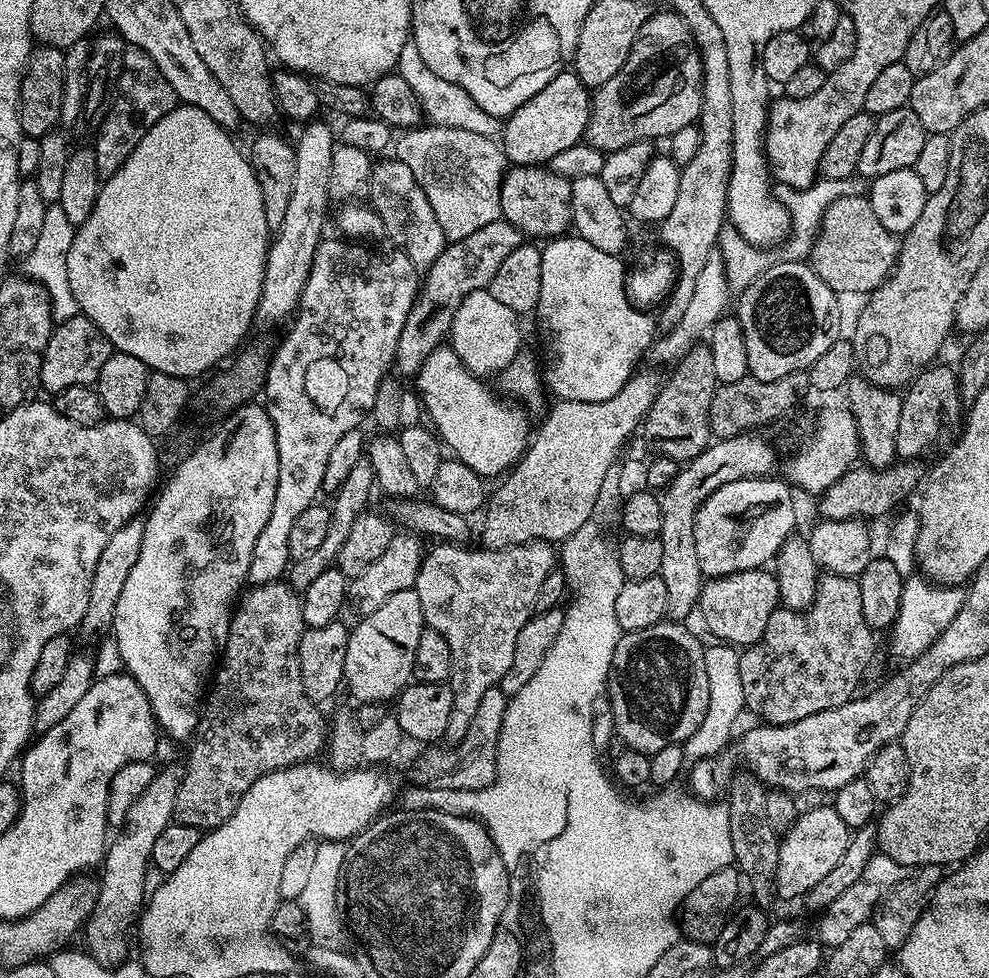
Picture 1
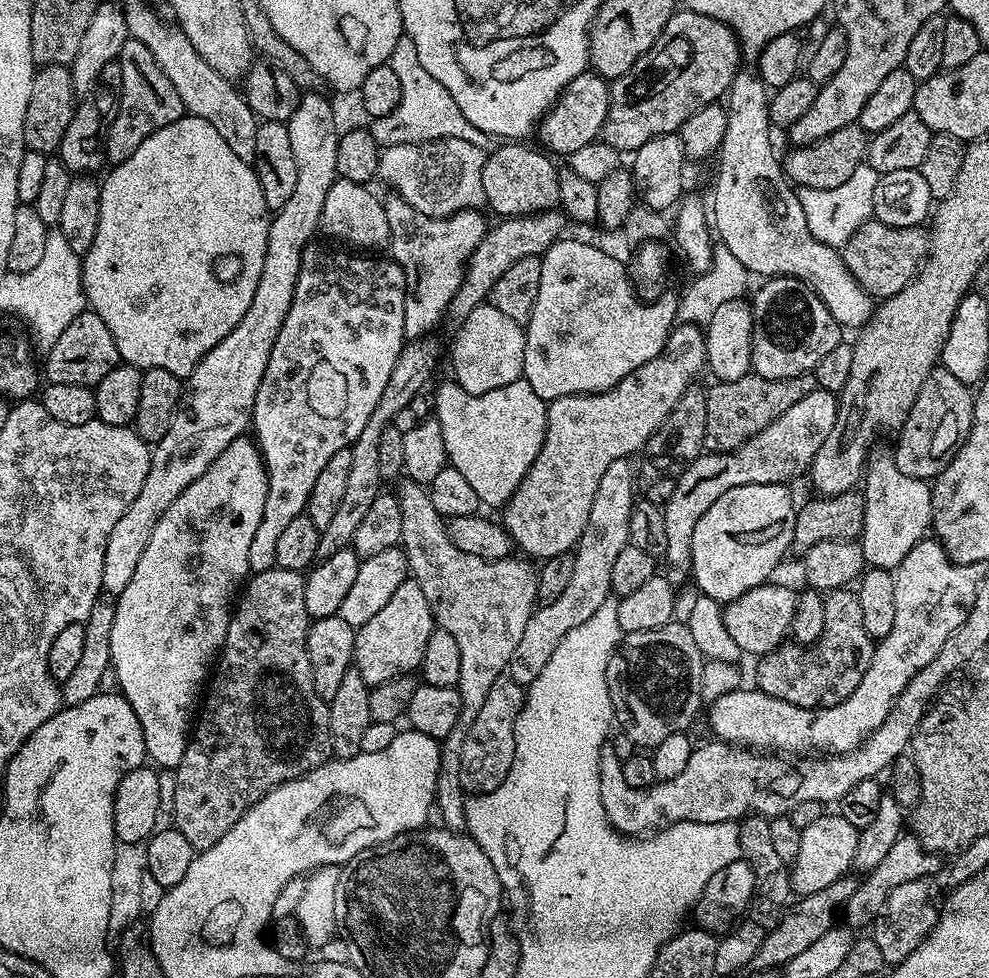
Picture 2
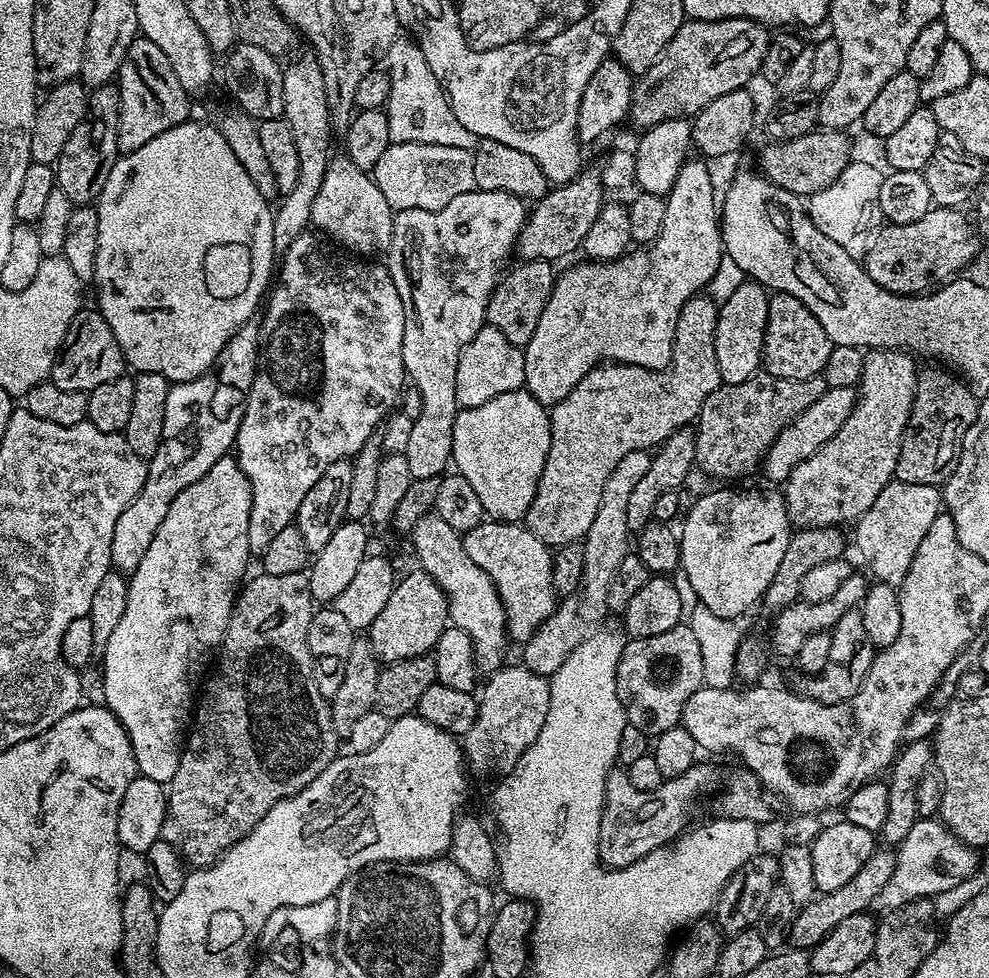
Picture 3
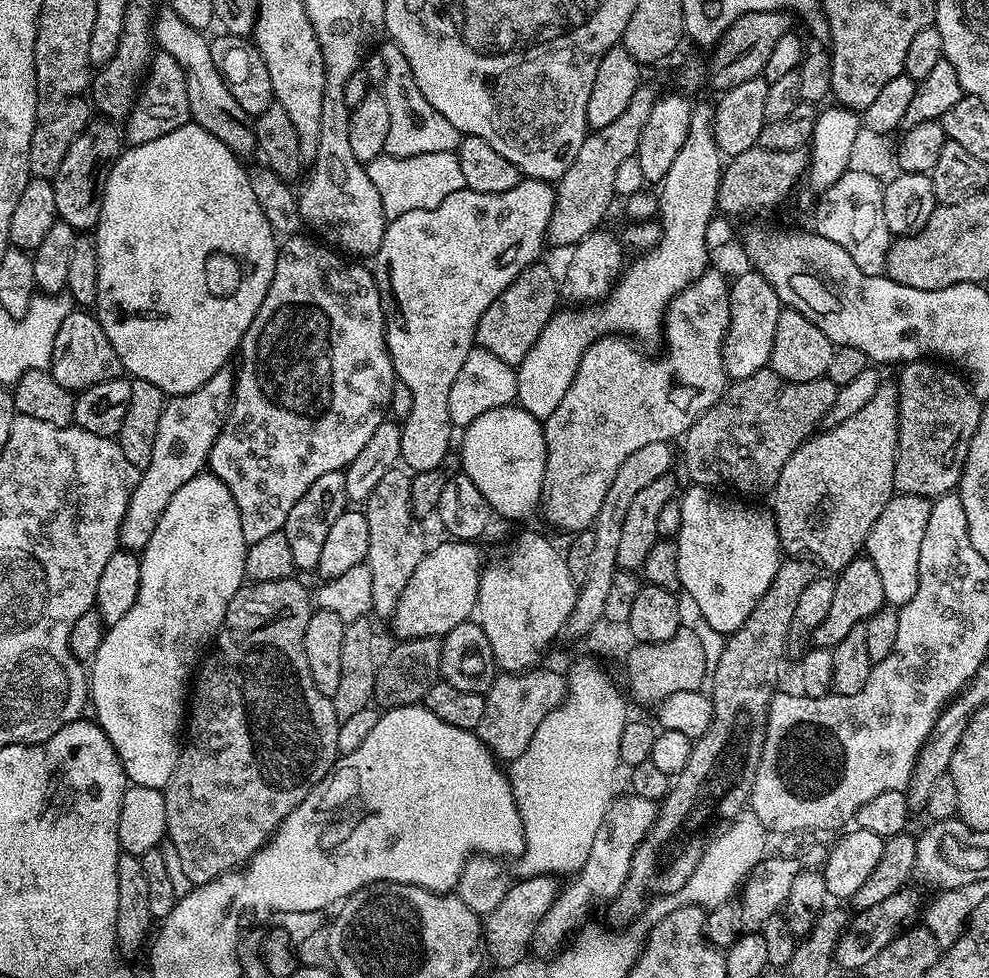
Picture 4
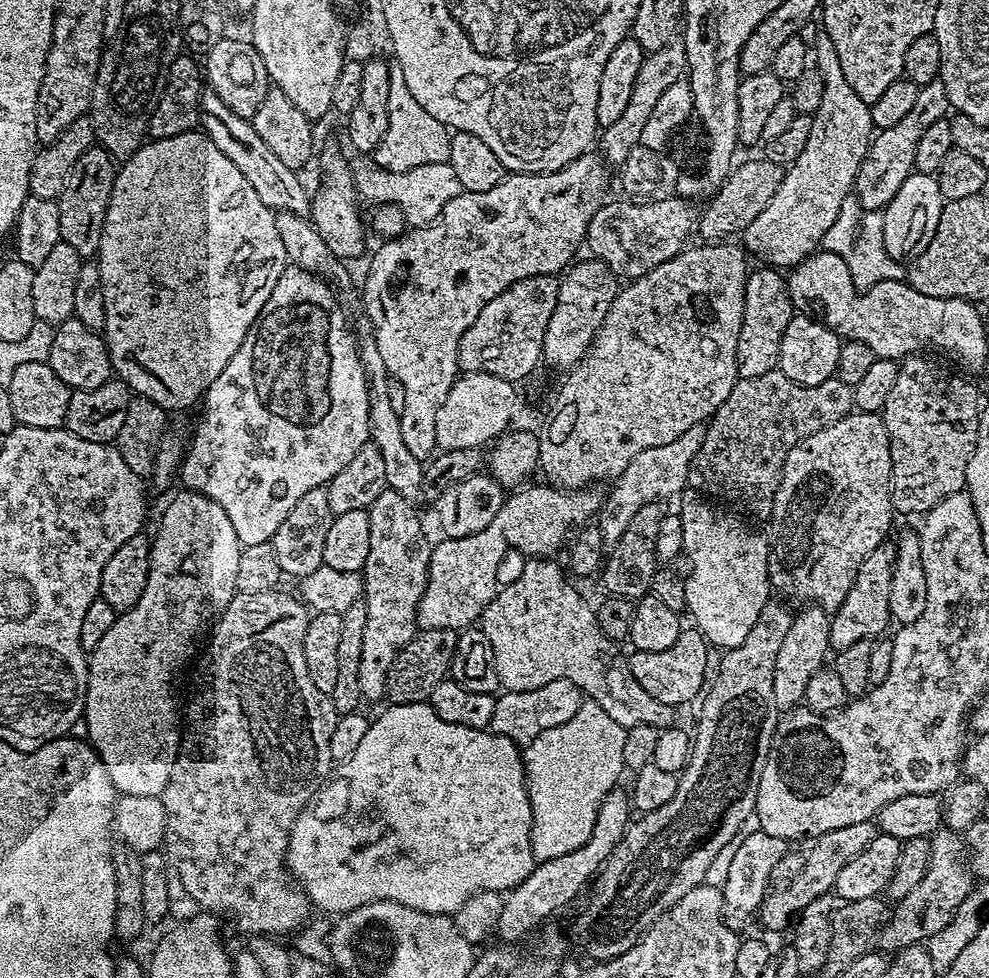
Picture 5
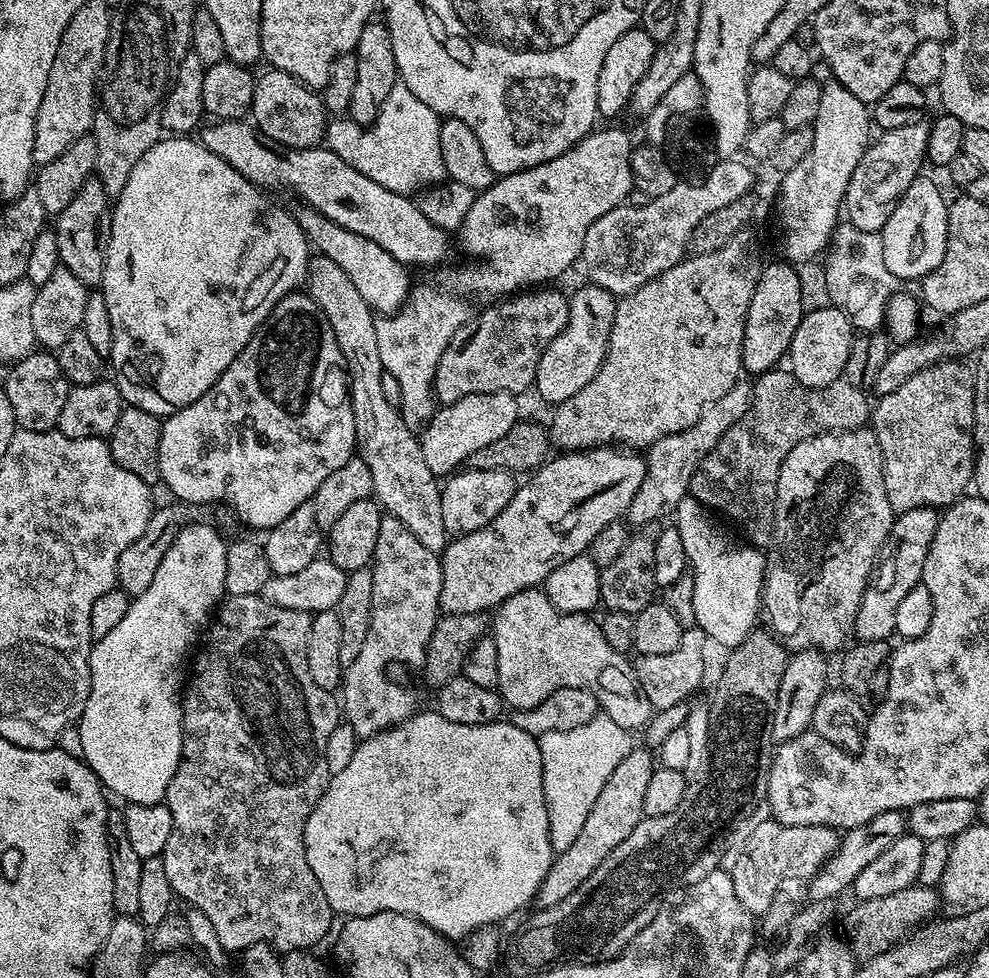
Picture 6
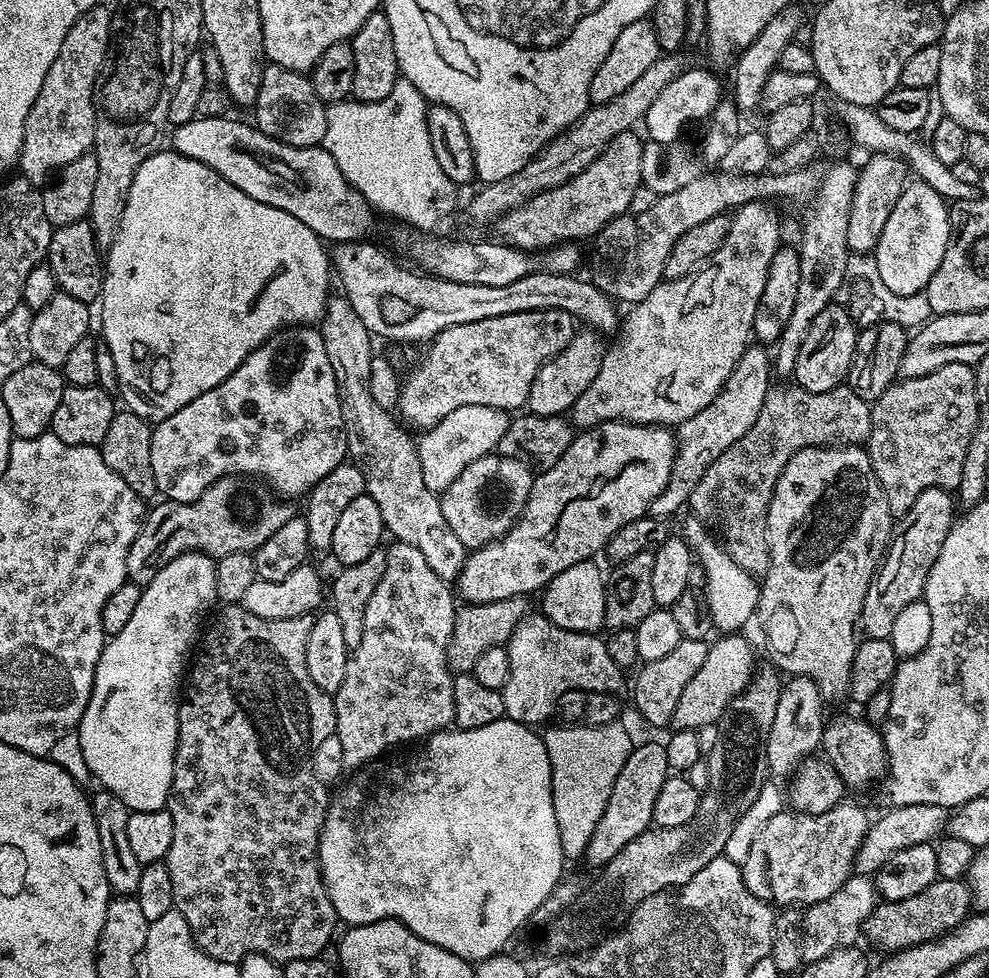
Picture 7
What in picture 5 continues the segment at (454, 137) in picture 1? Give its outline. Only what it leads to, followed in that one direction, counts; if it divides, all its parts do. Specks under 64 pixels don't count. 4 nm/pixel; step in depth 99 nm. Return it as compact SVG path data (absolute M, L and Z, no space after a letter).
M368 154L353 155L350 163L357 193L365 201L373 200L373 205L376 206L393 204L402 210L405 221L412 226L423 226L438 219L442 210L446 210L446 202L454 202L454 198L458 198L462 191L458 178L448 163L430 162L401 172L392 172L378 166L376 159Z

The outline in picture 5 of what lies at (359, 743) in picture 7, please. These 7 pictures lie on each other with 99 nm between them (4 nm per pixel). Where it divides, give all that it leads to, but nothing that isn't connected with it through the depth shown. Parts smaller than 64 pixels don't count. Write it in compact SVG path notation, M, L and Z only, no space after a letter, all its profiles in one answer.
M387 487L366 509L370 518L370 554L366 554L362 569L366 630L362 630L362 658L358 666L358 686L365 701L384 696L384 683L394 658L418 631L416 611L426 590L433 545L428 544L428 536L412 504L409 497Z

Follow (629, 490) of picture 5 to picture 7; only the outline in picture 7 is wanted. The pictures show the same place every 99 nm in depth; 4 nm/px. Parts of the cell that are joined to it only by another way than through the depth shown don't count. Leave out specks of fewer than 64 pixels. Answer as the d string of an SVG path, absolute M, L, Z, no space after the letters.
M750 346L742 354L738 366L734 366L730 378L726 378L724 388L714 398L714 402L710 402L706 410L698 410L694 418L678 425L674 432L676 457L672 473L662 494L654 498L651 515L657 518L672 518L680 507L683 509L687 505L690 494L694 494L694 486L698 486L702 474L706 474L710 462L714 462L718 454L722 454L722 450L734 446L734 442L738 442L738 438L742 438L742 434L746 434L746 430L754 426L754 418L758 418L762 402L766 402L770 387L768 379L773 379L773 376L774 364L770 359L769 349L764 346Z

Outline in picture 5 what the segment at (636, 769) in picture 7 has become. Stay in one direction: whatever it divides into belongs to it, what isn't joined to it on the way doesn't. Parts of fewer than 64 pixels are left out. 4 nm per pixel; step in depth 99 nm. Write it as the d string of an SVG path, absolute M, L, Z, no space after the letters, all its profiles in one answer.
M620 790L609 792L598 810L598 818L594 820L594 830L581 848L570 850L570 854L562 854L558 858L539 861L521 884L510 889L504 896L502 915L498 917L496 927L498 936L504 939L501 941L516 942L512 940L522 939L527 932L534 931L555 908L566 907L576 895L579 897L591 885L596 873L603 868L624 836L630 823L628 812L630 804L625 793L623 796Z

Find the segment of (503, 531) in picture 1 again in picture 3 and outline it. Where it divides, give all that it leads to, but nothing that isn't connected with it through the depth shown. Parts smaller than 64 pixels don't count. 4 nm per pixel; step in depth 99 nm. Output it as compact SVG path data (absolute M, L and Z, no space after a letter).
M707 294L691 296L686 306L682 306L674 338L672 362L668 367L652 372L649 368L633 364L602 364L590 370L590 374L586 374L586 378L582 378L582 382L578 382L578 386L566 394L566 398L551 405L550 454L546 454L534 502L530 502L530 510L524 519L525 527L549 548L577 543L583 539L586 530L594 522L598 501L602 498L602 486L606 486L606 478L610 478L614 466L618 466L626 454L655 449L666 438L691 425L700 415L700 408L709 394L720 387L718 362L714 358L717 307L717 301Z

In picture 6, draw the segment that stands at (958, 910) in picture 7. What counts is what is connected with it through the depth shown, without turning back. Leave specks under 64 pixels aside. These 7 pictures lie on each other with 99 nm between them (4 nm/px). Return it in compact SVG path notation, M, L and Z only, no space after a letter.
M914 883L906 890L897 890L894 894L885 894L883 898L856 900L844 920L842 935L852 947L857 961L863 962L886 954L895 944L908 939L917 928L929 923L941 907L936 888L927 888Z

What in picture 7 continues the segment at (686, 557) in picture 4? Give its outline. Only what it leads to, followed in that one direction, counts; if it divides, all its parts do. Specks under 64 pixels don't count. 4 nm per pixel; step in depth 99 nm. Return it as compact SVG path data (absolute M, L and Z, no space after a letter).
M691 514L685 515L682 539L692 547L692 555L704 572L702 596L706 601L708 617L712 619L712 627L720 634L736 634L748 619L757 615L760 607L760 584L757 577L752 576L724 549L723 544L713 533L705 528L704 523Z

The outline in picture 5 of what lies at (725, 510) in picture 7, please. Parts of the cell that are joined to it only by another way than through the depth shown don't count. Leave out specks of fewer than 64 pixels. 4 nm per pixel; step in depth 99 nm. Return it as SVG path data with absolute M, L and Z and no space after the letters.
M777 370L758 374L758 378L737 379L734 390L730 390L730 398L726 398L726 402L722 402L722 406L718 406L716 413L710 417L702 447L690 466L688 484L713 501L725 500L741 508L736 509L741 513L749 512L764 522L771 521L774 494L778 494L782 470L786 466L786 454L790 454L798 442L810 438L810 434L818 434L818 430L834 426L834 422L846 418L853 410L853 385L835 378L818 382L818 386L802 386L798 382L790 382L786 374Z

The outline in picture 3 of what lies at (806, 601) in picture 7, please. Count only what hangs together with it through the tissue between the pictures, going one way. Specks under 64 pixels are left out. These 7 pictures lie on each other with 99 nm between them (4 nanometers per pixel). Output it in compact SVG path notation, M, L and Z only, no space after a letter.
M872 350L865 355L856 405L850 418L842 422L842 430L838 430L838 434L834 434L834 438L830 438L826 446L818 446L818 450L814 450L814 454L810 454L806 462L798 462L798 466L794 466L794 474L783 481L784 505L788 511L788 522L793 529L834 528L848 523L851 525L866 514L878 494L894 480L902 438L910 418L910 410L914 406L918 371L918 364L915 362L917 363L903 350Z

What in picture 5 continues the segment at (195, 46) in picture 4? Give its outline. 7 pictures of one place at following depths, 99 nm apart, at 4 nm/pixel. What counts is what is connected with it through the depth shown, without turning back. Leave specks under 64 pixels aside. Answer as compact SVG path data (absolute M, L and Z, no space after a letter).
M208 90L200 97L200 123L204 135L238 166L242 178L254 186L258 198L266 202L266 206L274 212L289 212L295 216L308 216L312 210L312 198L309 189L304 189L304 184L299 180L297 169L286 166L276 157L274 150L262 142L262 137L258 135L258 130L254 130L251 120L238 118L222 98L218 98L215 92Z

